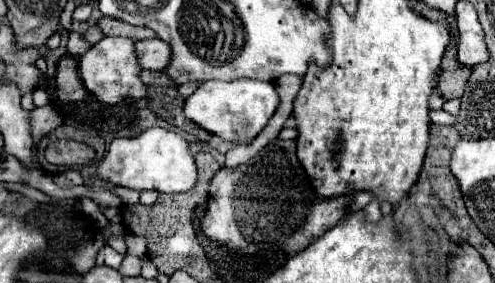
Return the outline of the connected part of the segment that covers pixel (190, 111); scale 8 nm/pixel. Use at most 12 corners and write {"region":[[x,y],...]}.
{"region":[[247,77],[205,81],[185,117],[227,141],[253,141],[281,99]]}

